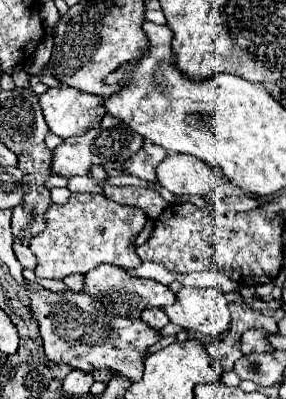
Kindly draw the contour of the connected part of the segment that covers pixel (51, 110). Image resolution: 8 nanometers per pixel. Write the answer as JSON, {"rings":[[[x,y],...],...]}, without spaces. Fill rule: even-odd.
{"rings":[[[71,87],[47,89],[39,97],[51,133],[67,139],[97,127],[105,115],[103,97]]]}

